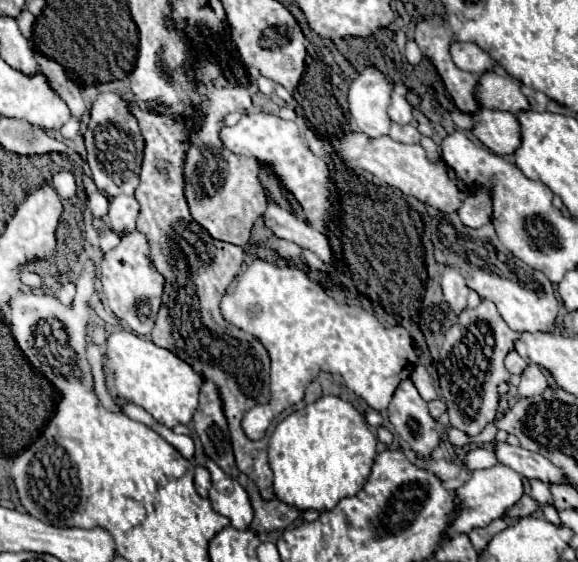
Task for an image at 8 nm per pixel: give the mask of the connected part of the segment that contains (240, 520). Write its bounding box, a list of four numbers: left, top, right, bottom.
[206,458,252,530]

